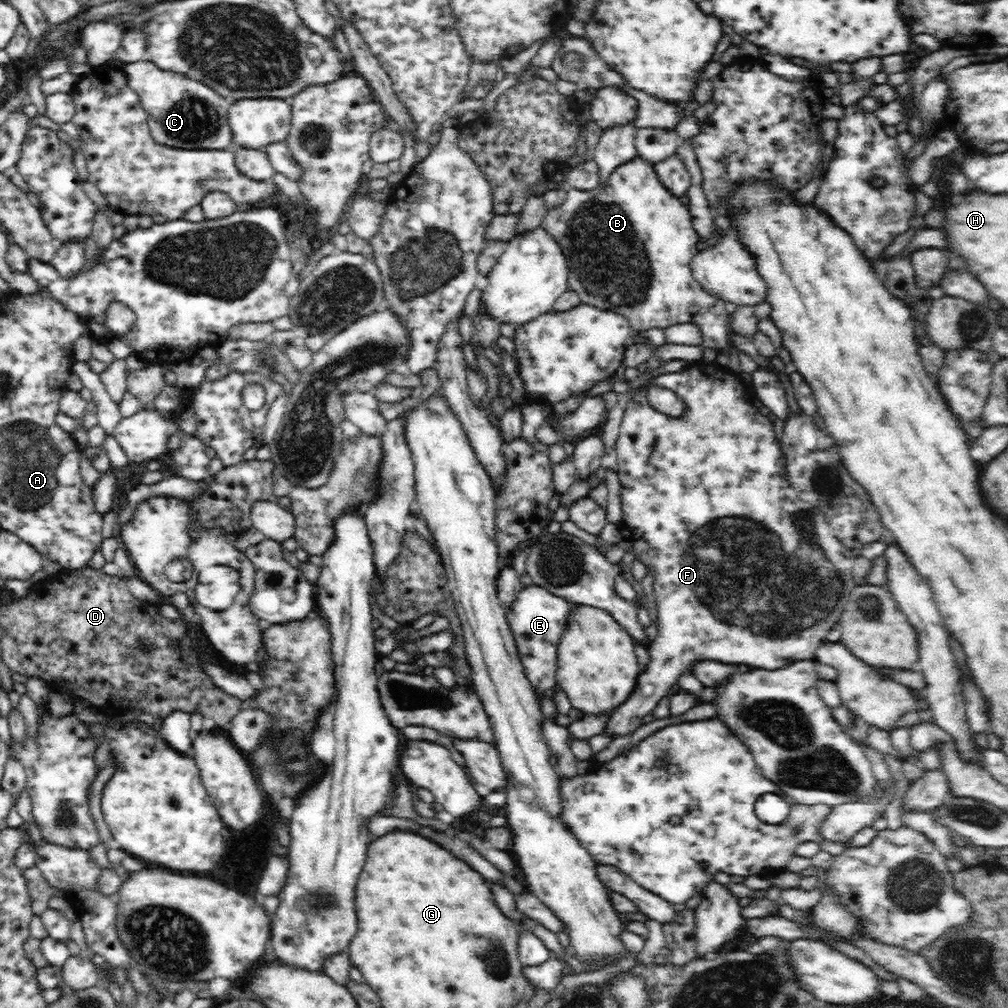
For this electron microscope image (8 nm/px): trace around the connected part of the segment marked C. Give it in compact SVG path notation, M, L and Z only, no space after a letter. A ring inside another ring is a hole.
M150 61L125 63L122 71L139 96L148 113L148 124L153 139L177 149L225 149L231 146L232 129L228 124L228 108L233 102L220 98L214 90L190 77L156 68Z

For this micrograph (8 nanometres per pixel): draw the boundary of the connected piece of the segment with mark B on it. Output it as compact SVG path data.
M637 156L613 170L606 186L598 189L594 198L578 206L566 234L558 241L567 256L567 290L576 292L580 303L620 313L628 319L632 335L653 328L663 331L669 326L690 323L700 329L704 347L718 351L732 345L730 315L725 302L712 296L692 274L691 262L701 244L690 211L679 197L659 182L650 161Z

